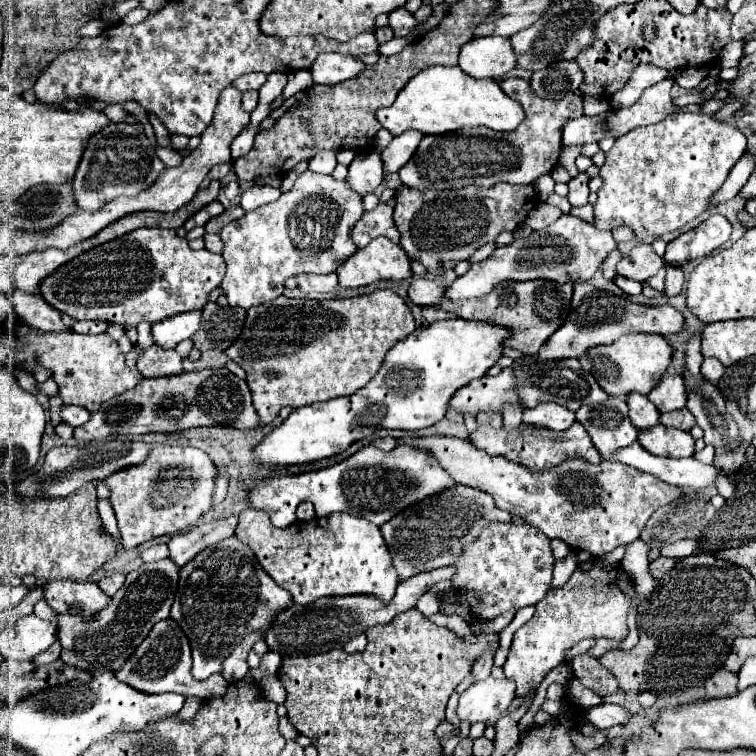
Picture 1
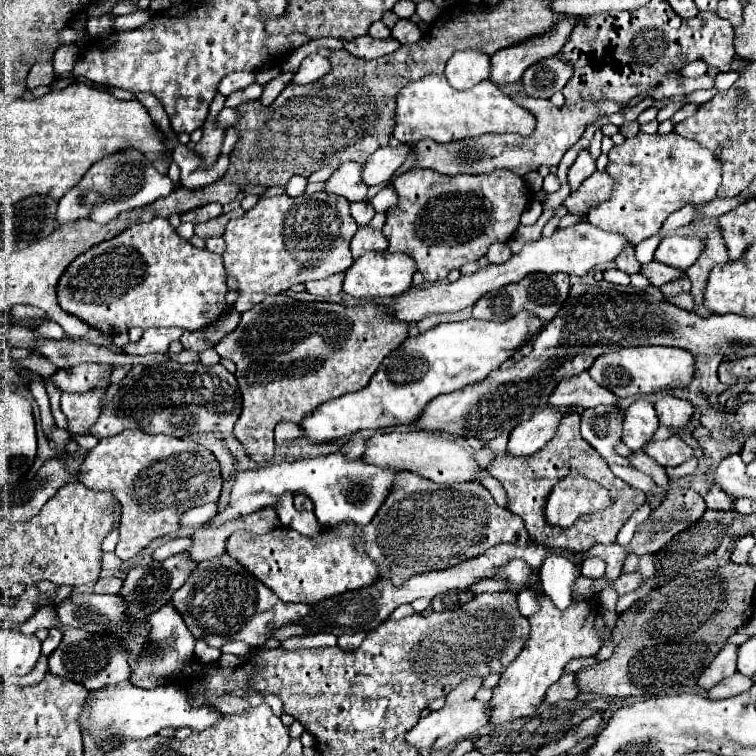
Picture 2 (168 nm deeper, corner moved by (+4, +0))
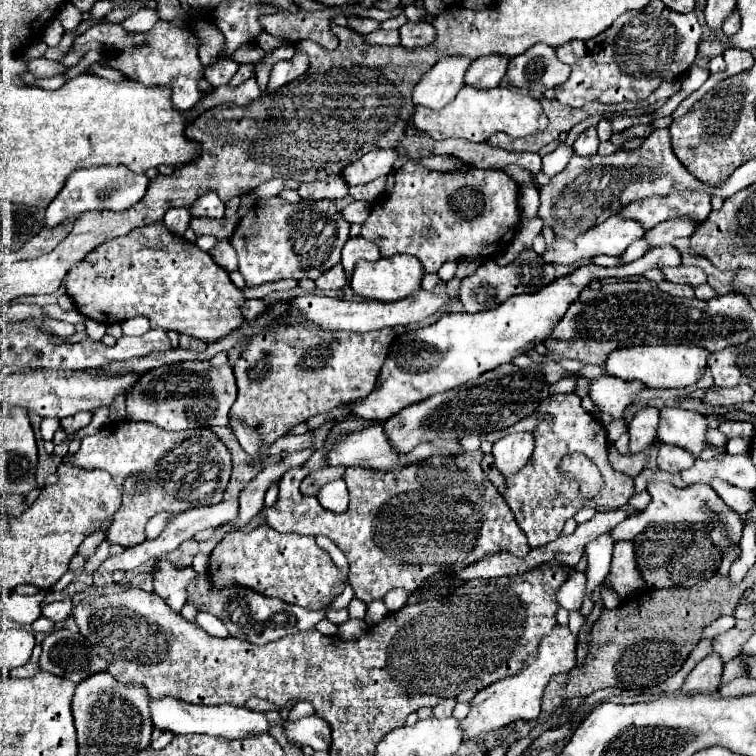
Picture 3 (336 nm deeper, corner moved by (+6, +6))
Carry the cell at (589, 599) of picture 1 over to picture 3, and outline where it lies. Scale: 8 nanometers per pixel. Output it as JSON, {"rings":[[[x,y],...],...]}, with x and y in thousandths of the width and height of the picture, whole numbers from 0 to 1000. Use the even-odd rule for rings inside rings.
{"rings":[[[735,828],[714,852],[712,868],[701,870],[698,881],[688,886],[688,892],[667,897],[653,902],[646,910],[638,910],[627,923],[622,942],[614,952],[608,952],[608,963],[614,968],[614,981],[632,976],[638,968],[651,968],[661,966],[683,952],[709,952],[714,947],[714,929],[717,929],[717,915],[722,905],[728,902],[730,894],[735,892],[749,892],[762,881],[759,873],[762,865],[762,844],[749,828]]]}

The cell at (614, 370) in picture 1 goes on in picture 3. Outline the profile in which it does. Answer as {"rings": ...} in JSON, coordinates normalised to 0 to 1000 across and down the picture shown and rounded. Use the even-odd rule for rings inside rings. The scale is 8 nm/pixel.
{"rings":[[[836,458],[812,463],[799,484],[807,497],[817,497],[823,503],[847,503],[857,513],[907,513],[929,500],[937,471],[939,466],[923,458]]]}

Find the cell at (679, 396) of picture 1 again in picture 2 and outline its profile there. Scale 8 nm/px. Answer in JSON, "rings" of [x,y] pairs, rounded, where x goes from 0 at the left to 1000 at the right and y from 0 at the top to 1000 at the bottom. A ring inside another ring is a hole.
{"rings":[[[884,519],[873,521],[873,526],[865,532],[865,540],[868,540],[873,558],[881,563],[889,563],[894,569],[907,563],[915,550],[915,534],[910,529],[894,526],[892,521],[884,521]]]}

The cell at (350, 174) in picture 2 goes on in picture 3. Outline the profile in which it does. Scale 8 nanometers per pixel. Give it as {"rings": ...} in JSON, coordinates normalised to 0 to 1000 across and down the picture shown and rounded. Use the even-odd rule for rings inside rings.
{"rings":[[[434,233],[410,243],[397,243],[394,257],[399,265],[450,265],[460,257],[460,246],[450,233]]]}

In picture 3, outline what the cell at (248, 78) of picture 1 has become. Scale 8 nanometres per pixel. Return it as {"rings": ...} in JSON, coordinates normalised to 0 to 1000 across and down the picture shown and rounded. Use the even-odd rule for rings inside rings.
{"rings":[[[288,77],[283,85],[270,90],[270,103],[283,116],[288,116],[294,111],[302,111],[304,103],[312,98],[312,93],[315,93],[315,85],[310,79],[304,79],[304,77]]]}

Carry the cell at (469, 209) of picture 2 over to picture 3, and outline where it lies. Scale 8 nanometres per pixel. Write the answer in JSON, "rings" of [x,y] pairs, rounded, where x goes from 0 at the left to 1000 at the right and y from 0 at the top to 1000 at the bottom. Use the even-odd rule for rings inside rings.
{"rings":[[[548,212],[532,217],[521,230],[521,249],[519,254],[508,257],[492,275],[489,286],[479,296],[476,312],[492,317],[508,341],[521,336],[542,336],[550,339],[561,360],[579,360],[579,354],[593,344],[608,341],[653,341],[669,331],[675,317],[680,315],[688,296],[688,278],[685,278],[685,243],[667,230],[664,225],[638,225],[622,217],[614,217],[598,228],[577,228],[556,220]],[[571,302],[577,310],[574,315],[561,315],[558,307]]]}

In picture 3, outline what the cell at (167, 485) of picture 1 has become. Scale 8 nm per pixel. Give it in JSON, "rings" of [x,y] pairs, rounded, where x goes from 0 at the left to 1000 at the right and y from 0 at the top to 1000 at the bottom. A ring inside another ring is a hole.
{"rings":[[[172,556],[148,558],[130,574],[108,579],[108,590],[98,601],[95,614],[106,619],[135,619],[156,640],[161,669],[151,680],[143,714],[164,725],[190,717],[190,696],[209,677],[241,677],[257,669],[294,664],[307,624],[304,595],[278,566],[222,571],[198,558]]]}

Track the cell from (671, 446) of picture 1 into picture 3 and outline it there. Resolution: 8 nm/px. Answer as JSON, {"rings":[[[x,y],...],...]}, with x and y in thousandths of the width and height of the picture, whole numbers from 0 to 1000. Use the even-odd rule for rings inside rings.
{"rings":[[[873,587],[870,595],[870,619],[878,624],[902,624],[907,619],[913,619],[921,611],[918,603],[913,603],[913,598],[897,593],[897,590],[886,590],[886,587]]]}

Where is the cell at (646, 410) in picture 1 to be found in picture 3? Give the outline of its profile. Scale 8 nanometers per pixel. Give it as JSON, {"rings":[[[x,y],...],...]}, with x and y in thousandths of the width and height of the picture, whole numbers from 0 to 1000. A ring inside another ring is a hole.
{"rings":[[[852,537],[849,542],[844,542],[831,563],[833,601],[854,595],[868,582],[868,569],[870,569],[870,540]]]}

